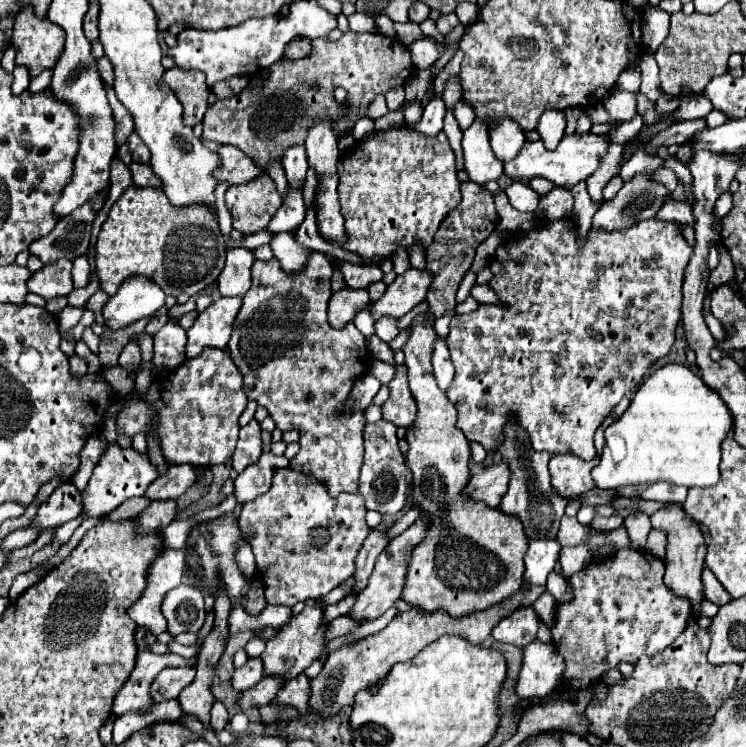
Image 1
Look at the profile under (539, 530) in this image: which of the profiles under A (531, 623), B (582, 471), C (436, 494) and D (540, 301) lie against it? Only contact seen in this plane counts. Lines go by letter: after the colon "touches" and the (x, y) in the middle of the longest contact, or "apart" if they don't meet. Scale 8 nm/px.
A: apart
B: touches (551, 482)
C: touches (518, 520)
D: touches (527, 435)

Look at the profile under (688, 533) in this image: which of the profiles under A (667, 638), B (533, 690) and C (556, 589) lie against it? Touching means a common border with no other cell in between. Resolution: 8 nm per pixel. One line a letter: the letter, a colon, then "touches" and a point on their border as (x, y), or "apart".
A: touches (672, 591)
B: apart
C: apart

